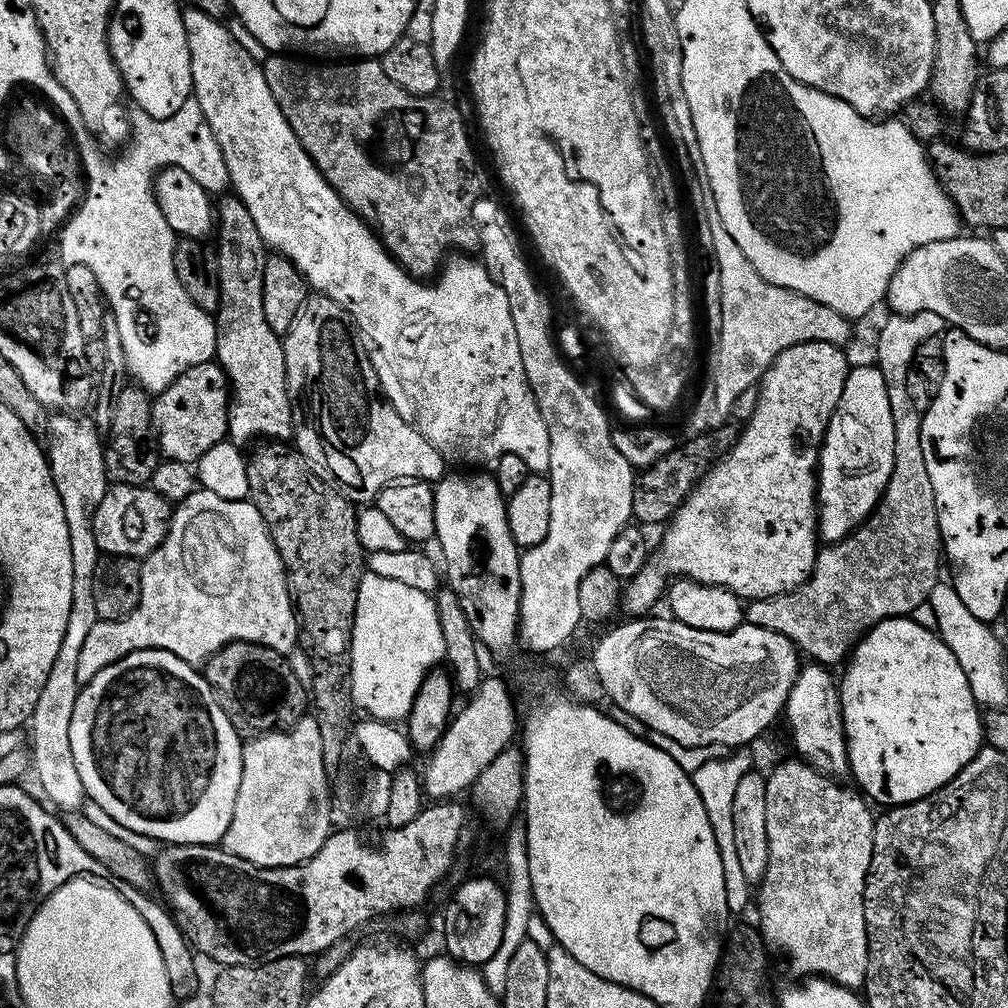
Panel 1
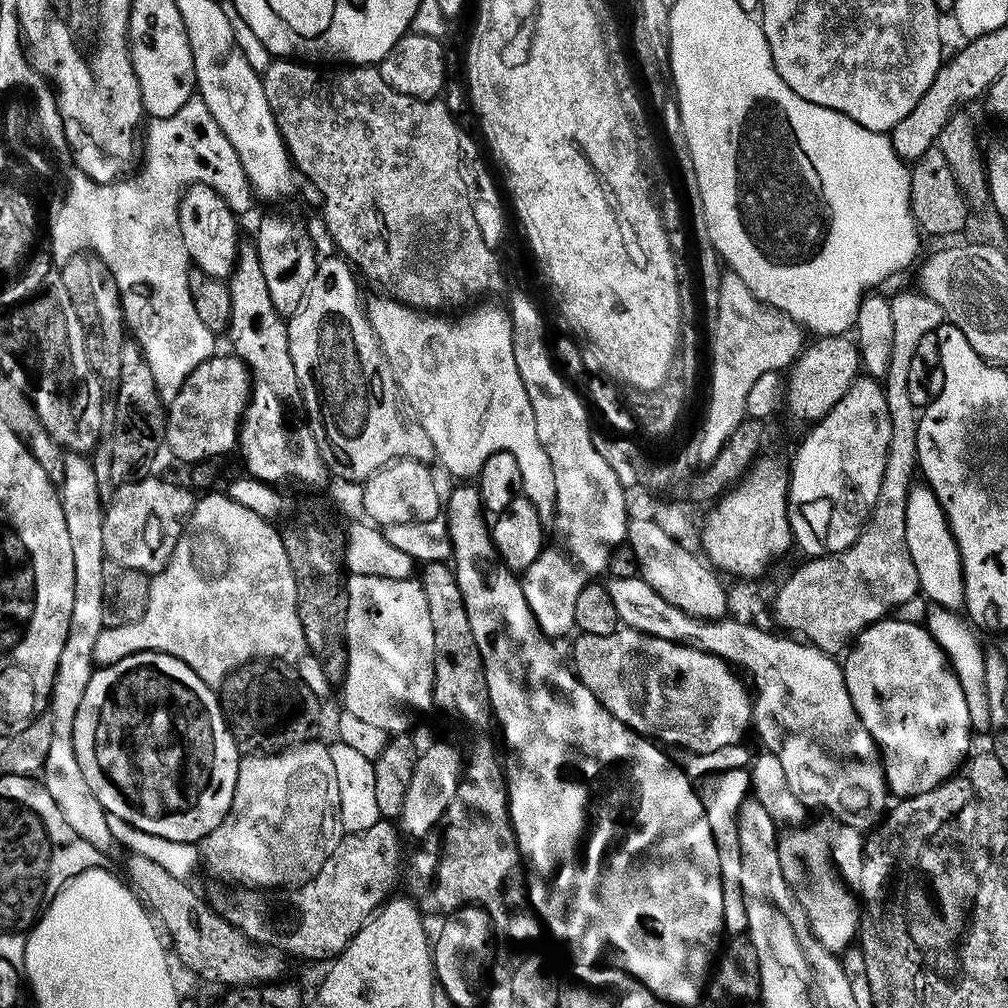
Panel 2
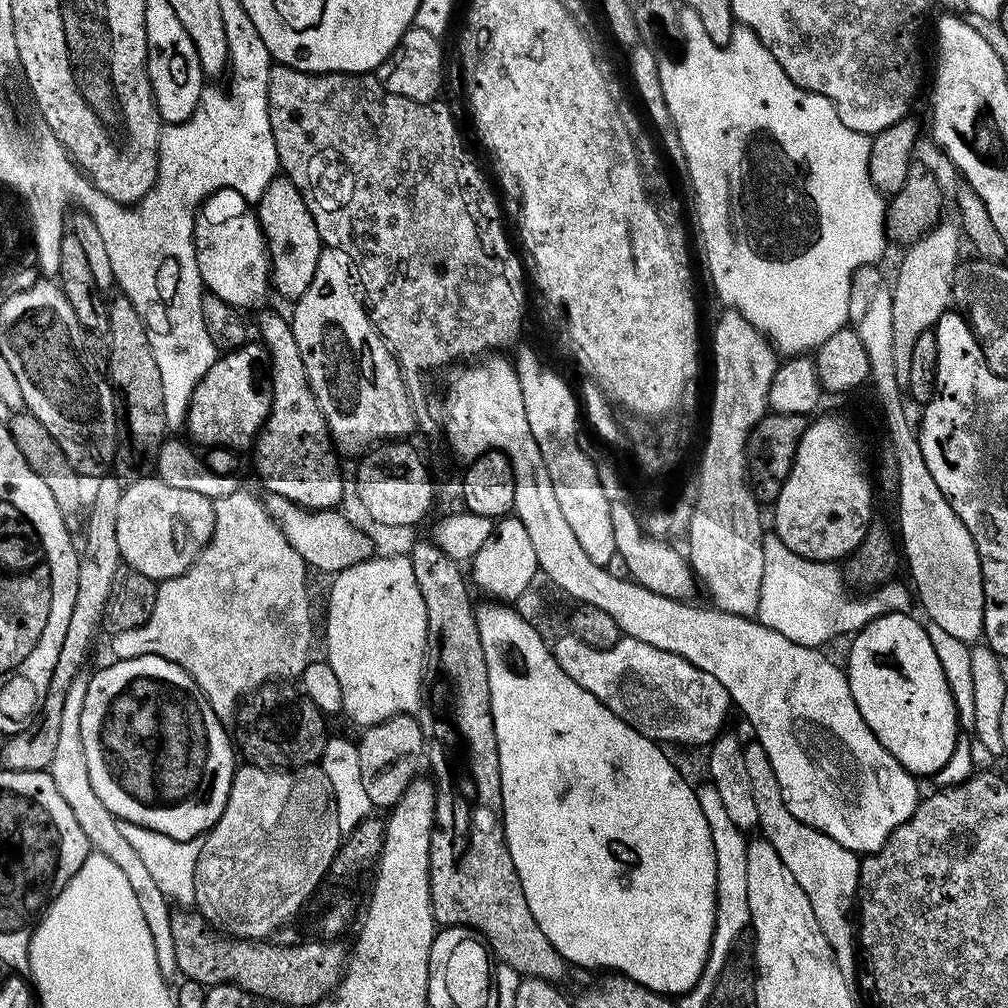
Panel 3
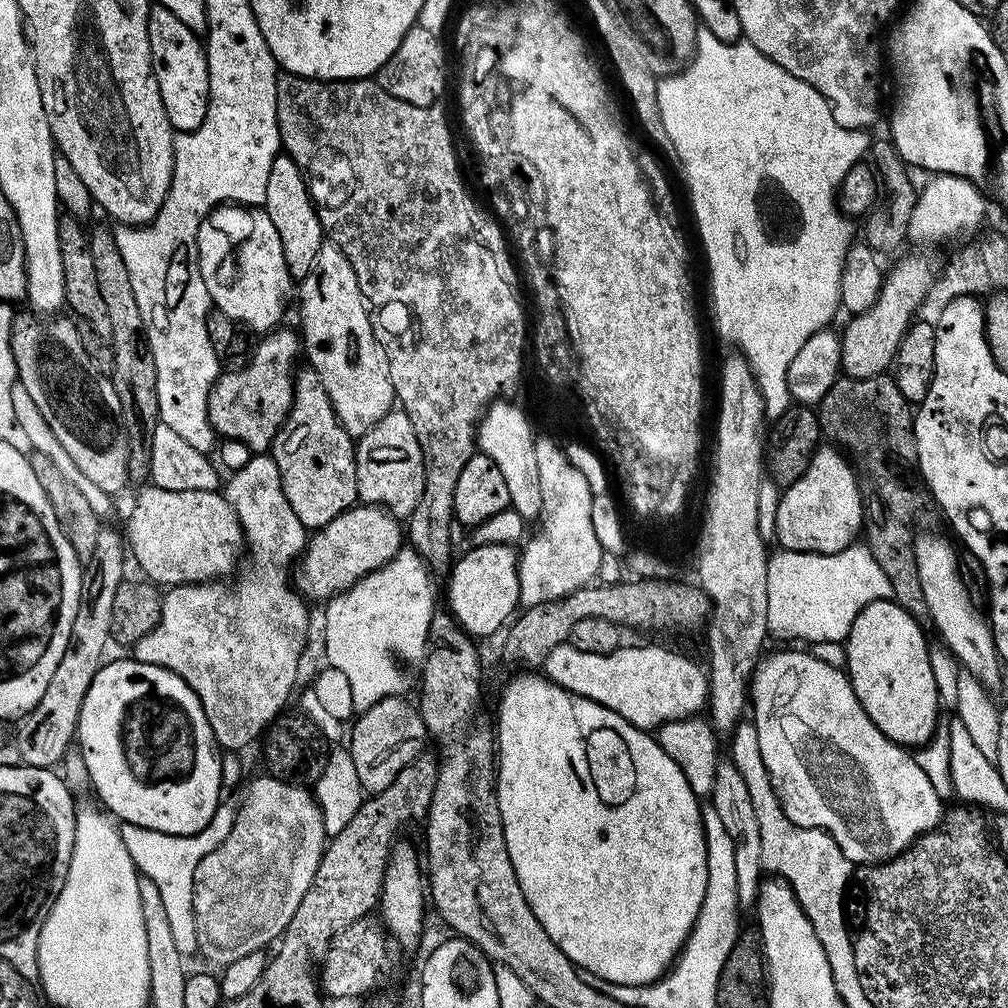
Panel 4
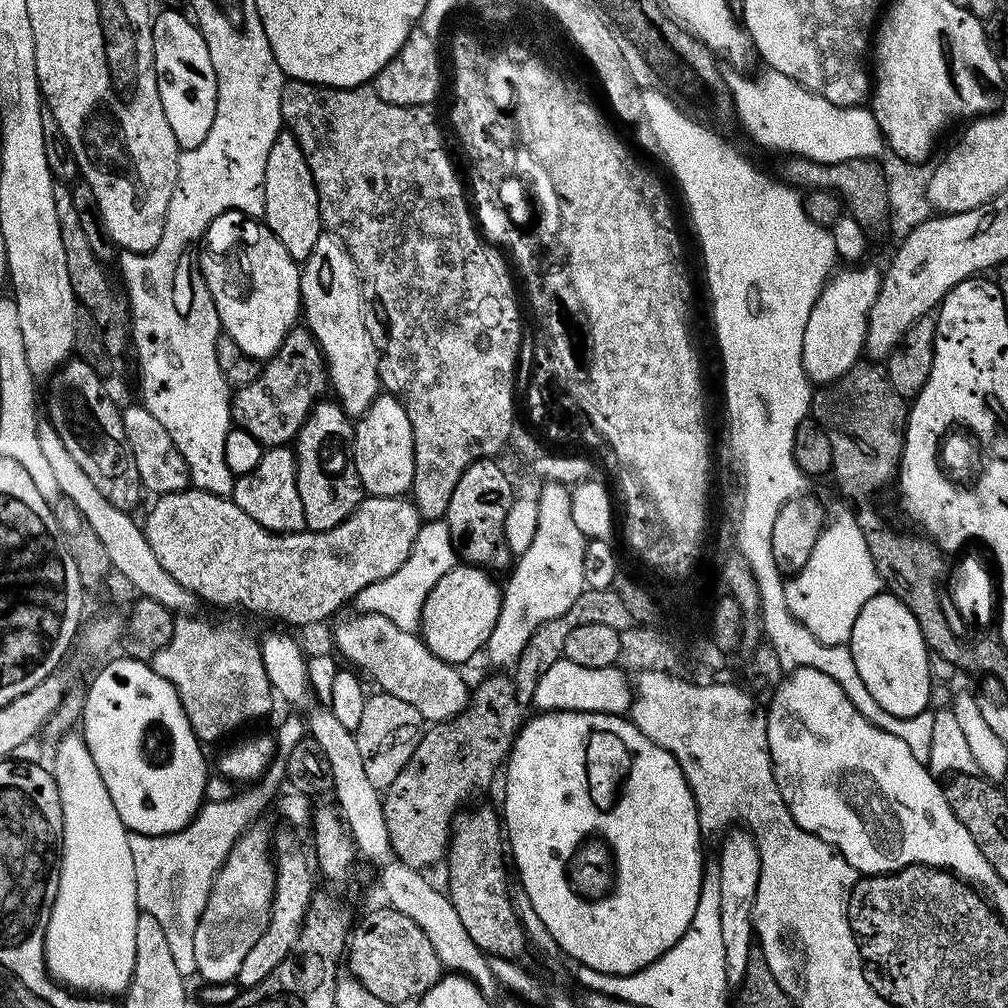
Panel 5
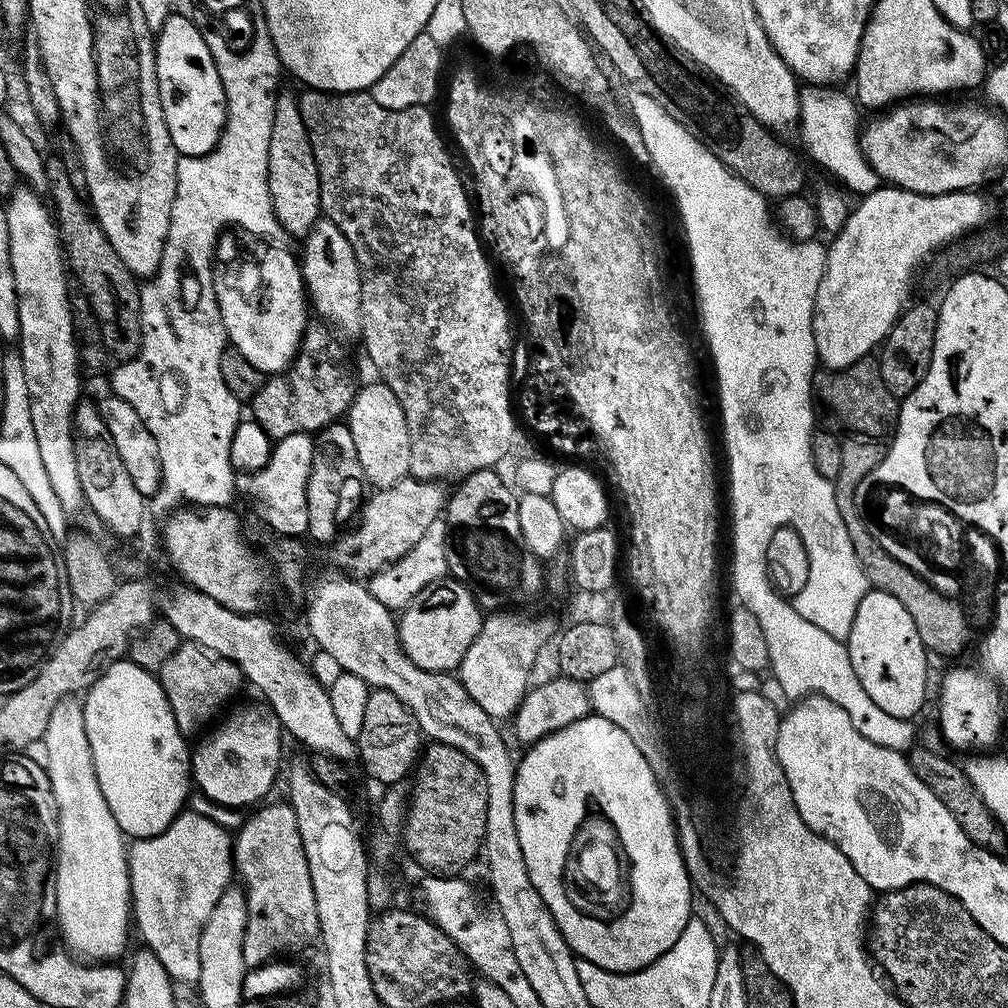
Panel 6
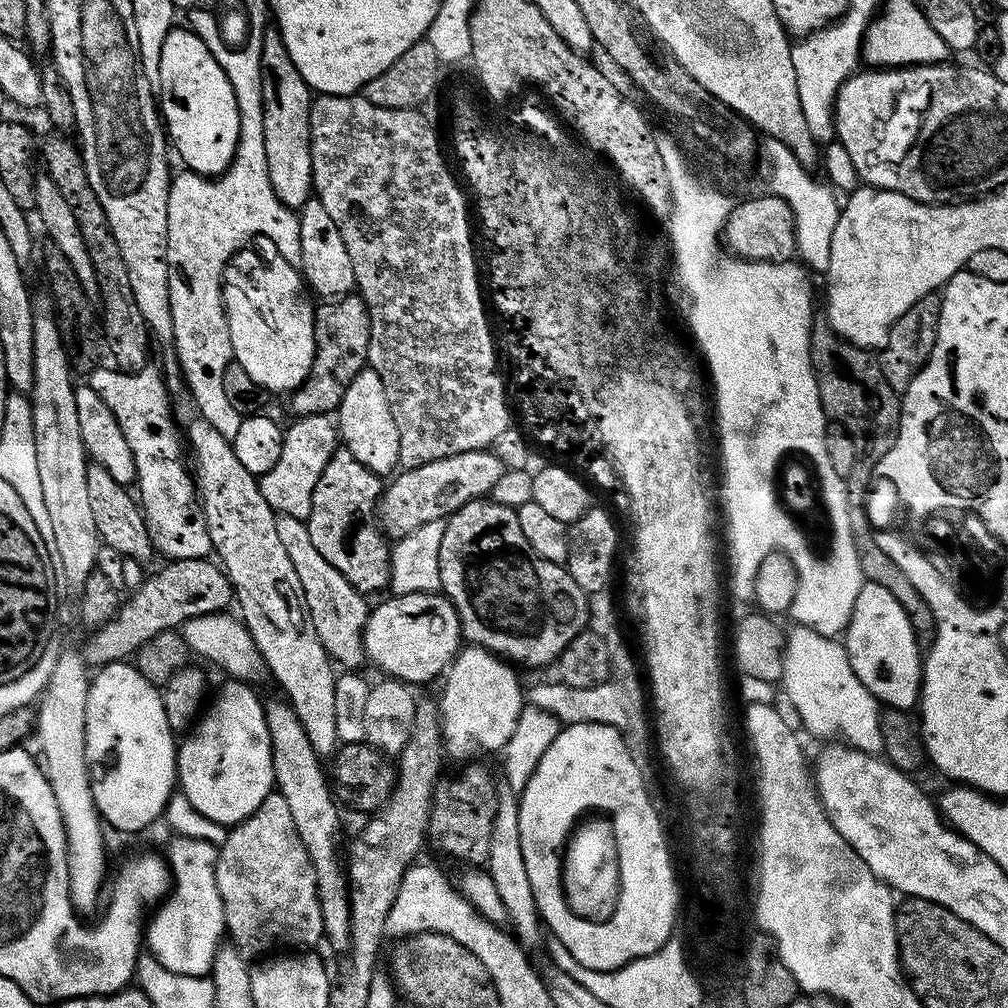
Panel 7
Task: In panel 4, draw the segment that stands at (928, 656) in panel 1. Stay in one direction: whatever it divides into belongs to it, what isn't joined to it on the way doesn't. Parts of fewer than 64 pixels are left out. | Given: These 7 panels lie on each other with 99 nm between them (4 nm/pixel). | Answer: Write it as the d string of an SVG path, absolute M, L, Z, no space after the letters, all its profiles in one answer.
M875 600L854 618L854 626L846 641L846 671L858 702L866 710L870 722L886 734L888 740L901 746L923 746L938 727L936 715L942 712L938 690L934 686L934 670L930 670L929 641L924 641L921 621L910 615L895 600Z

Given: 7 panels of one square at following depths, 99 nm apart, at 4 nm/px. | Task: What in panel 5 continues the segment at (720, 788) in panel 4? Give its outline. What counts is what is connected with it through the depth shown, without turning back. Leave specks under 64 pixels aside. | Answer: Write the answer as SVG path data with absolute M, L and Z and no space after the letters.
M733 827L723 833L718 863L718 894L722 905L722 946L726 953L726 978L729 985L744 981L750 950L754 947L752 911L758 894L758 878L762 874L762 858L756 839L743 827Z

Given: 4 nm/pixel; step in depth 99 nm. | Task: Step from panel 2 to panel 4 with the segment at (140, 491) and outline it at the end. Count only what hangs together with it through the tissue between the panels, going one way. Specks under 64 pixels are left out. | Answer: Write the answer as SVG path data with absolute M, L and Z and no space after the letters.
M155 486L141 487L139 492L140 497L128 516L126 544L131 559L136 559L137 566L145 572L141 573L151 583L157 586L202 584L231 577L237 571L246 541L236 511L223 494L210 490L178 493Z

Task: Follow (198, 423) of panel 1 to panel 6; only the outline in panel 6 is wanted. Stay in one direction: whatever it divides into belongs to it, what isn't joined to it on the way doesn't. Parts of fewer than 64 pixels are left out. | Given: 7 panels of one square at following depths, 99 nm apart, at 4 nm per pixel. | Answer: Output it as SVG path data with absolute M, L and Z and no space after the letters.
M319 318L309 319L304 326L296 358L283 374L272 374L264 385L252 395L251 419L266 430L271 440L290 438L290 434L321 432L327 424L343 421L348 407L356 397L358 383L352 377L352 364L348 361L345 341Z

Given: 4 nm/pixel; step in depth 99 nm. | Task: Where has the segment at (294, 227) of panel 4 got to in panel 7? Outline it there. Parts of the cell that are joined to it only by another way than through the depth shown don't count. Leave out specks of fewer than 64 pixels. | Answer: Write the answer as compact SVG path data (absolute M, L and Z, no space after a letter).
M275 26L264 29L260 65L264 107L262 130L266 137L270 186L274 186L274 192L287 208L299 210L314 196L310 154L310 110L314 93L302 78L302 74L298 74L298 66L294 66L294 61L290 59L290 50L286 50L280 29Z

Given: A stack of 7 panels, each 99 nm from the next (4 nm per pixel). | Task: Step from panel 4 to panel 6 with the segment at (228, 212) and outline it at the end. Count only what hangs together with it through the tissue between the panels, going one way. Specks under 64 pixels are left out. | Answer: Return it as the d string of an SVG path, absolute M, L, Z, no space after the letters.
M284 248L270 249L262 260L249 258L248 266L252 266L252 268L246 268L246 272L252 274L250 278L254 280L254 272L264 274L264 280L268 286L268 292L266 292L268 300L264 300L264 304L260 306L232 306L230 300L226 300L226 288L220 288L220 274L224 272L224 268L213 267L214 294L224 323L224 334L227 343L237 348L242 358L246 358L246 362L250 362L265 374L280 374L295 360L296 349L300 347L304 326L310 319L310 308L306 303L304 274L297 257L295 260Z

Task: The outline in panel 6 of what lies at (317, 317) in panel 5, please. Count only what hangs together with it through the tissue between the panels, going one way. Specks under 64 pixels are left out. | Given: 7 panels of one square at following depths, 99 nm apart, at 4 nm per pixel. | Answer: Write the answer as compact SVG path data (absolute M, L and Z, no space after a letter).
M321 218L308 231L303 244L304 286L307 299L310 301L315 315L325 324L339 330L345 337L359 337L362 332L360 323L360 271L356 265L354 250L350 246L350 242L346 242L346 234L342 234L342 230L338 230L338 226L334 226L334 222Z

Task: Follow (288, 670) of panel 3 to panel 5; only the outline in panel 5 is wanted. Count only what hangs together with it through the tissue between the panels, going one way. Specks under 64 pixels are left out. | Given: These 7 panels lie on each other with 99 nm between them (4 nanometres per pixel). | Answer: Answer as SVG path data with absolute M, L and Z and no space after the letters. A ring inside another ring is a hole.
M291 447L265 448L258 466L250 474L235 477L230 498L269 532L305 531L302 498L298 498L296 481L296 454ZM196 614L181 615L170 634L170 642L152 656L150 663L174 686L201 745L209 746L235 728L262 719L272 708L274 693L260 657L259 643L247 640L228 624L211 624L199 620Z

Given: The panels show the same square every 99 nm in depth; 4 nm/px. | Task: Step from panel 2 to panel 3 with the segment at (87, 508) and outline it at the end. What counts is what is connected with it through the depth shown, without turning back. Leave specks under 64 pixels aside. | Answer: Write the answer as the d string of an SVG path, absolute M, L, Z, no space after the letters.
M79 674L70 683L66 702L63 703L58 746L55 747L53 761L46 771L52 777L54 786L58 786L58 794L62 794L66 806L74 810L74 818L78 818L78 826L82 826L89 845L106 858L110 858L110 862L114 862L114 866L118 866L118 870L126 874L126 879L130 881L134 890L134 898L138 898L138 907L141 908L142 918L150 930L150 938L154 941L154 958L158 958L158 970L162 970L166 978L172 978L172 975L175 977L178 972L178 954L174 954L173 905L149 873L149 868L145 867L141 856L118 830L116 815L106 810L106 806L102 806L102 798L98 798L98 794L94 794L94 786L90 786L90 770L86 770L86 750L82 750L82 706L86 702L88 682L87 675Z

